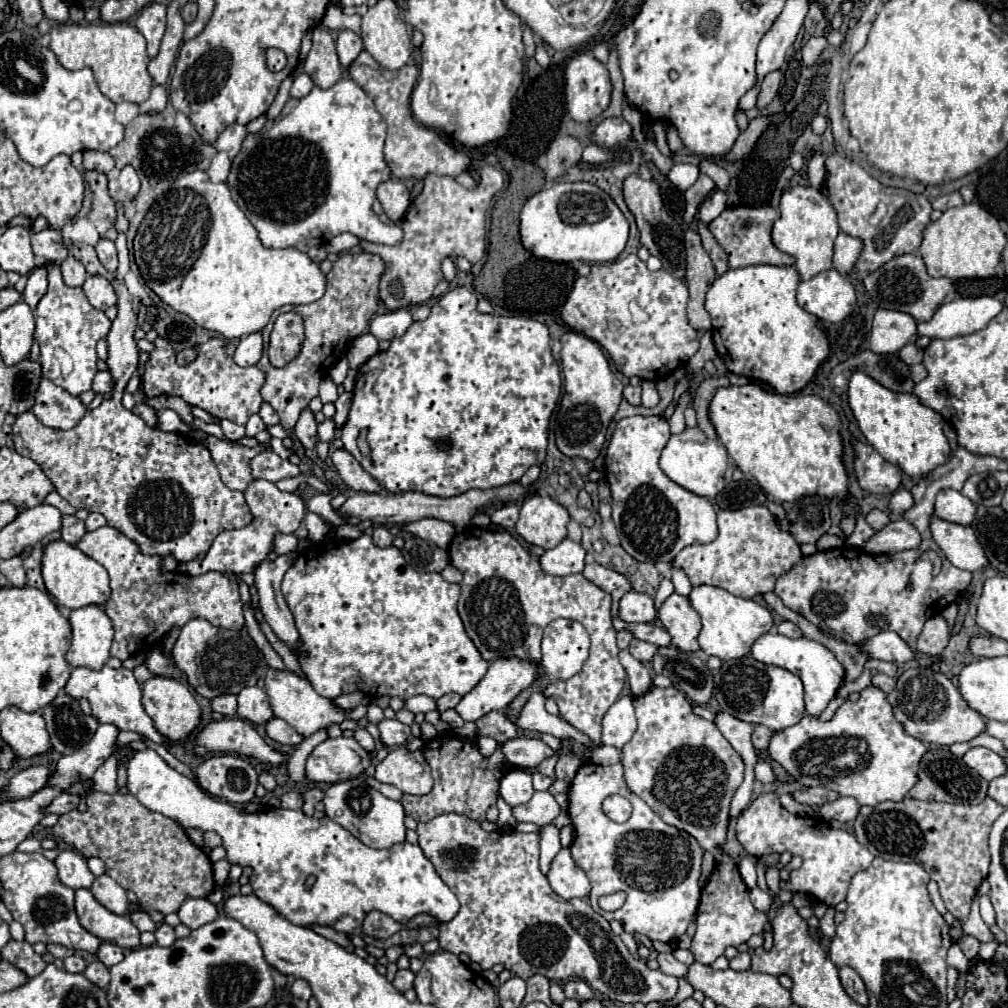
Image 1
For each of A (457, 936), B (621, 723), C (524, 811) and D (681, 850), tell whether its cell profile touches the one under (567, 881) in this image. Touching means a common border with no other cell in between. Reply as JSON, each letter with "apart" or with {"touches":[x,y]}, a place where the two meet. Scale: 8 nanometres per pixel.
{"A":{"touches":[559,895]},"B":"apart","C":"apart","D":{"touches":[582,870]}}

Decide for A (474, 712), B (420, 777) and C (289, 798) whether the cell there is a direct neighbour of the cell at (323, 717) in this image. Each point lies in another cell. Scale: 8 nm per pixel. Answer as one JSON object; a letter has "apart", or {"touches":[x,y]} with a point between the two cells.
{"A":"apart","B":"apart","C":"apart"}

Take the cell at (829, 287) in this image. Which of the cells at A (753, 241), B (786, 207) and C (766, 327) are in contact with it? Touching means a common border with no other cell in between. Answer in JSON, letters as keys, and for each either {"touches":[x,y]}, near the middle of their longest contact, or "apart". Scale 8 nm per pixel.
{"A":"apart","B":{"touches":[817,274]},"C":{"touches":[803,307]}}

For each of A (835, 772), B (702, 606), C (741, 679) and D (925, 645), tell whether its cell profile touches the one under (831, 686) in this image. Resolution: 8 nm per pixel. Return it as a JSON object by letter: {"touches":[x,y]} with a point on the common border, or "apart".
{"A":{"touches":[812,715]},"B":{"touches":[756,639]},"C":{"touches":[789,671]},"D":"apart"}

